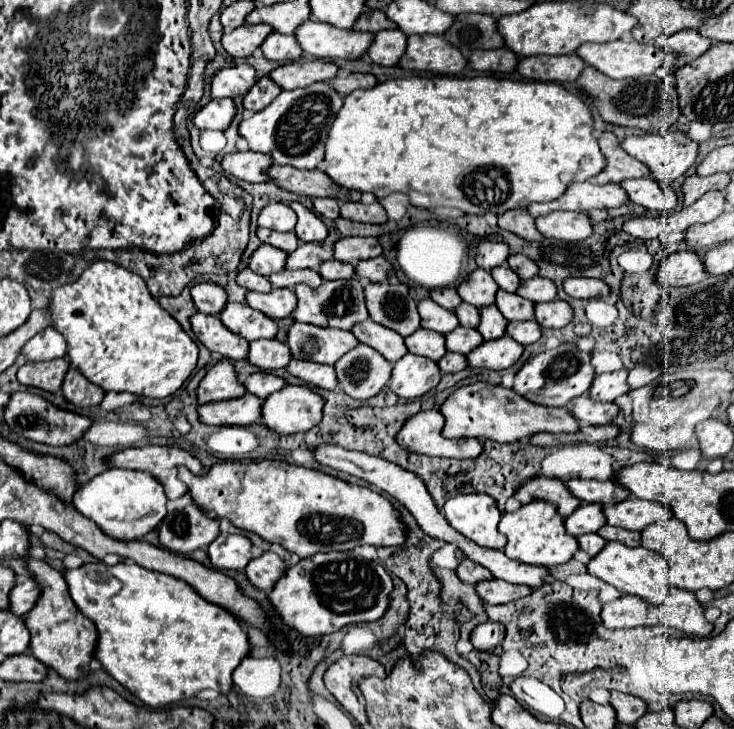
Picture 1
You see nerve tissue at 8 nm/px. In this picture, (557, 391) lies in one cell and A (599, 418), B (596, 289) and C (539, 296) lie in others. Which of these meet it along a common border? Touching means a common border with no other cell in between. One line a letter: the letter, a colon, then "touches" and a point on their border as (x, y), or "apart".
A: touches (576, 397)
B: apart
C: apart

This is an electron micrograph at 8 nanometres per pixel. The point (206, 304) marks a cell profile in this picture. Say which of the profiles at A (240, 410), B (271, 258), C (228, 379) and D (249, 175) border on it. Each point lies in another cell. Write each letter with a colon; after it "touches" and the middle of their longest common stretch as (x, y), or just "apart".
A: apart
B: apart
C: apart
D: apart

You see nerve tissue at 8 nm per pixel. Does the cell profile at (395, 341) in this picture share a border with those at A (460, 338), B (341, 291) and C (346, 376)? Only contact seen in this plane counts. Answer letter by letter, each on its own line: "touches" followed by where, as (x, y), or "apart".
A: apart
B: touches (358, 323)
C: touches (377, 351)

